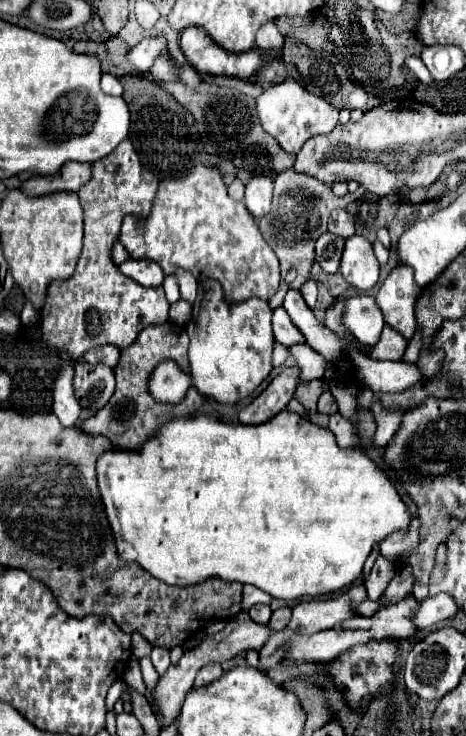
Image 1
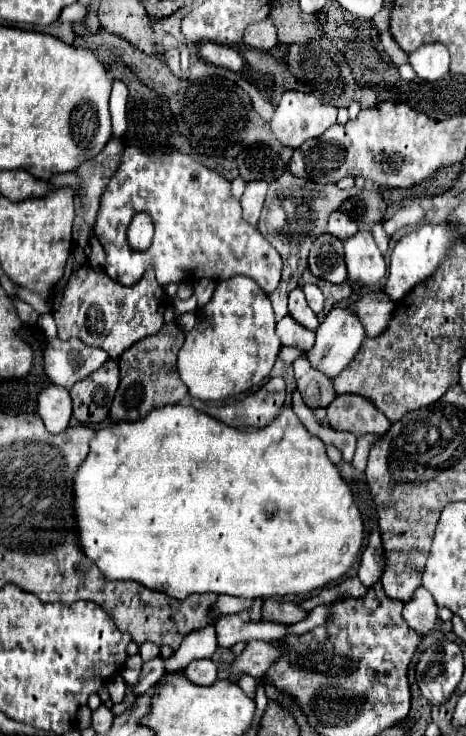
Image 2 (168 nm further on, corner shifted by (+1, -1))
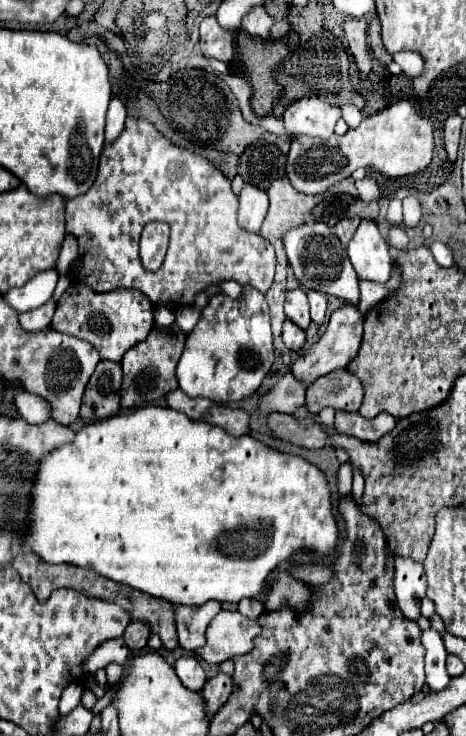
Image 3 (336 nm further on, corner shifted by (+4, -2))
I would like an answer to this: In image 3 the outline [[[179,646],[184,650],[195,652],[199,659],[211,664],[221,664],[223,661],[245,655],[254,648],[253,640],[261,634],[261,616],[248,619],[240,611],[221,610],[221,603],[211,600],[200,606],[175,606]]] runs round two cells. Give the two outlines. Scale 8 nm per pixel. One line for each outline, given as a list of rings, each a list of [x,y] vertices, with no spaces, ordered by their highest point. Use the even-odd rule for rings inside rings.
[[[215,600],[200,606],[175,606],[179,646],[191,652],[202,647],[205,644],[207,625],[219,611],[221,611],[221,603]]]
[[[219,611],[207,625],[205,644],[196,649],[199,659],[211,664],[245,655],[254,648],[253,640],[261,634],[261,616],[248,619],[240,611]]]

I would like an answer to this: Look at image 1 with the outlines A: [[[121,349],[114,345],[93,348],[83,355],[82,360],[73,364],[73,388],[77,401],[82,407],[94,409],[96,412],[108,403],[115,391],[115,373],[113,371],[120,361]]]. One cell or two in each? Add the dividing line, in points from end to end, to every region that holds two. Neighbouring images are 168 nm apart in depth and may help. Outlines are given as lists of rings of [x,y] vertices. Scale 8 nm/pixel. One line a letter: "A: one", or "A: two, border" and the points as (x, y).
A: two, border (81, 361), (102, 363), (112, 370)

